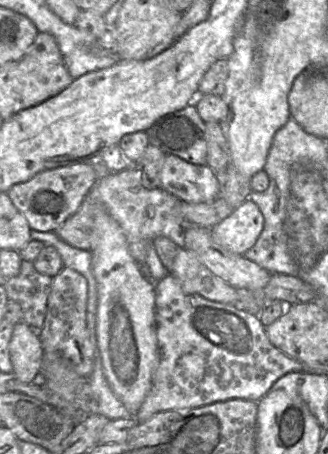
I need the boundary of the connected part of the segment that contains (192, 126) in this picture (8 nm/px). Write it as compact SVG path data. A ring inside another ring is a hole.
M189 104L161 117L145 132L149 144L158 147L166 155L177 156L194 165L206 164L206 124L196 105Z

